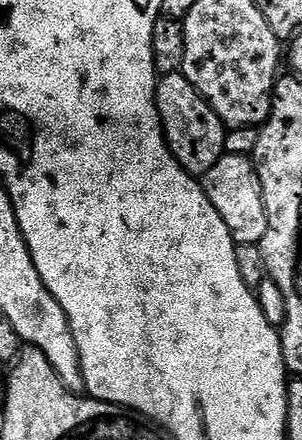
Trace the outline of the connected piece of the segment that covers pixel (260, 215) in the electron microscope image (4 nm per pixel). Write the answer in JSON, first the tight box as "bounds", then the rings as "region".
{"bounds":[201,154,268,245],"region":[[[223,154],[201,179],[202,191],[212,200],[212,208],[220,212],[220,220],[228,224],[228,232],[232,232],[235,243],[259,245],[268,232],[268,212],[264,208],[264,196],[260,188],[260,176],[253,161],[245,154]]]}

